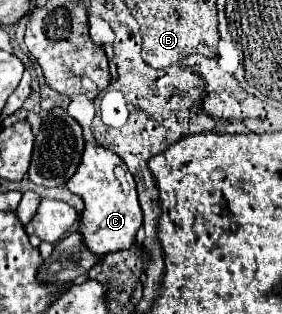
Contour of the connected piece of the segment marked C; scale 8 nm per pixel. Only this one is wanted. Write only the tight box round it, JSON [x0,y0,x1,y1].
[68,142,142,256]

